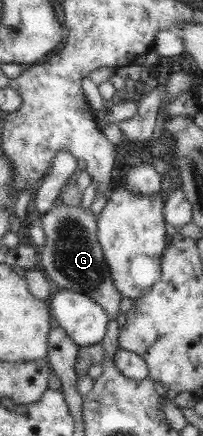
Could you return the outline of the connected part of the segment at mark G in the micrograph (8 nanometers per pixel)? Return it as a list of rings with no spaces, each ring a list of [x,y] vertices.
[[[58,202],[51,211],[41,217],[41,223],[46,235],[46,243],[39,250],[38,268],[42,269],[49,279],[59,286],[59,289],[65,288],[91,296],[100,306],[103,306],[111,319],[117,319],[123,296],[122,292],[118,290],[117,283],[114,282],[113,271],[110,270],[110,264],[107,263],[103,245],[99,242],[98,216],[95,216],[89,208],[85,210],[80,205],[66,205],[66,203]]]

